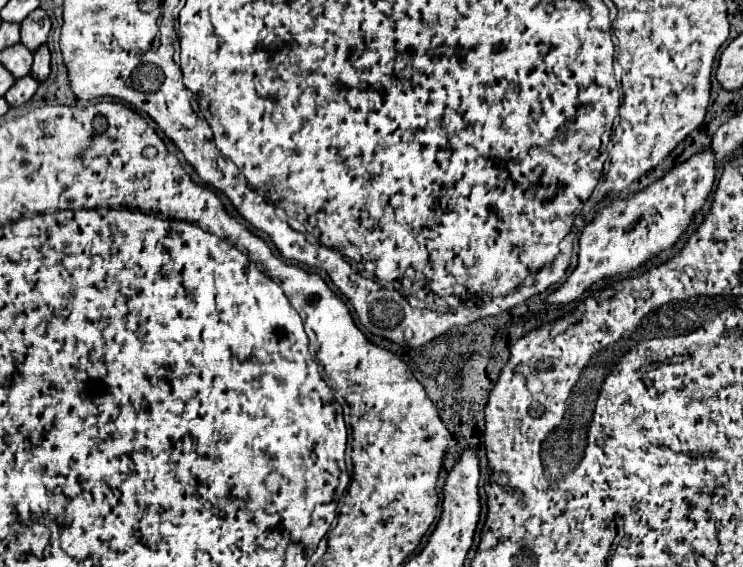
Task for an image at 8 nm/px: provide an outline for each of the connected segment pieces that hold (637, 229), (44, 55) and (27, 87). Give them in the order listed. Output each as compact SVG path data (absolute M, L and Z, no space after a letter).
M702 151L686 163L676 165L660 181L652 183L640 193L618 199L614 205L604 207L580 235L578 267L554 293L544 299L546 307L562 307L578 297L600 279L614 275L628 275L644 267L662 251L670 251L690 227L696 211L706 203L714 185L714 153Z
M46 45L34 51L34 63L32 63L32 73L30 73L38 83L42 83L50 75L50 51Z
M26 75L26 77L18 79L18 81L8 89L8 93L4 95L4 99L8 101L10 107L20 107L22 103L26 103L26 101L32 99L32 95L36 93L36 89L38 89L38 83L32 81L30 75Z

